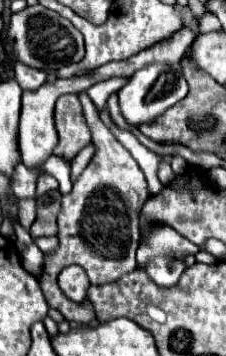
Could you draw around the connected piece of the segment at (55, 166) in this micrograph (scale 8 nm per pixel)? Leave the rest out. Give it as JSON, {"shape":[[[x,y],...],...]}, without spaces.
{"shape":[[[50,156],[42,166],[40,166],[42,174],[48,174],[54,176],[60,184],[60,192],[62,194],[68,194],[72,190],[72,180],[70,180],[70,164],[64,160],[64,158],[56,158],[56,156]]]}

